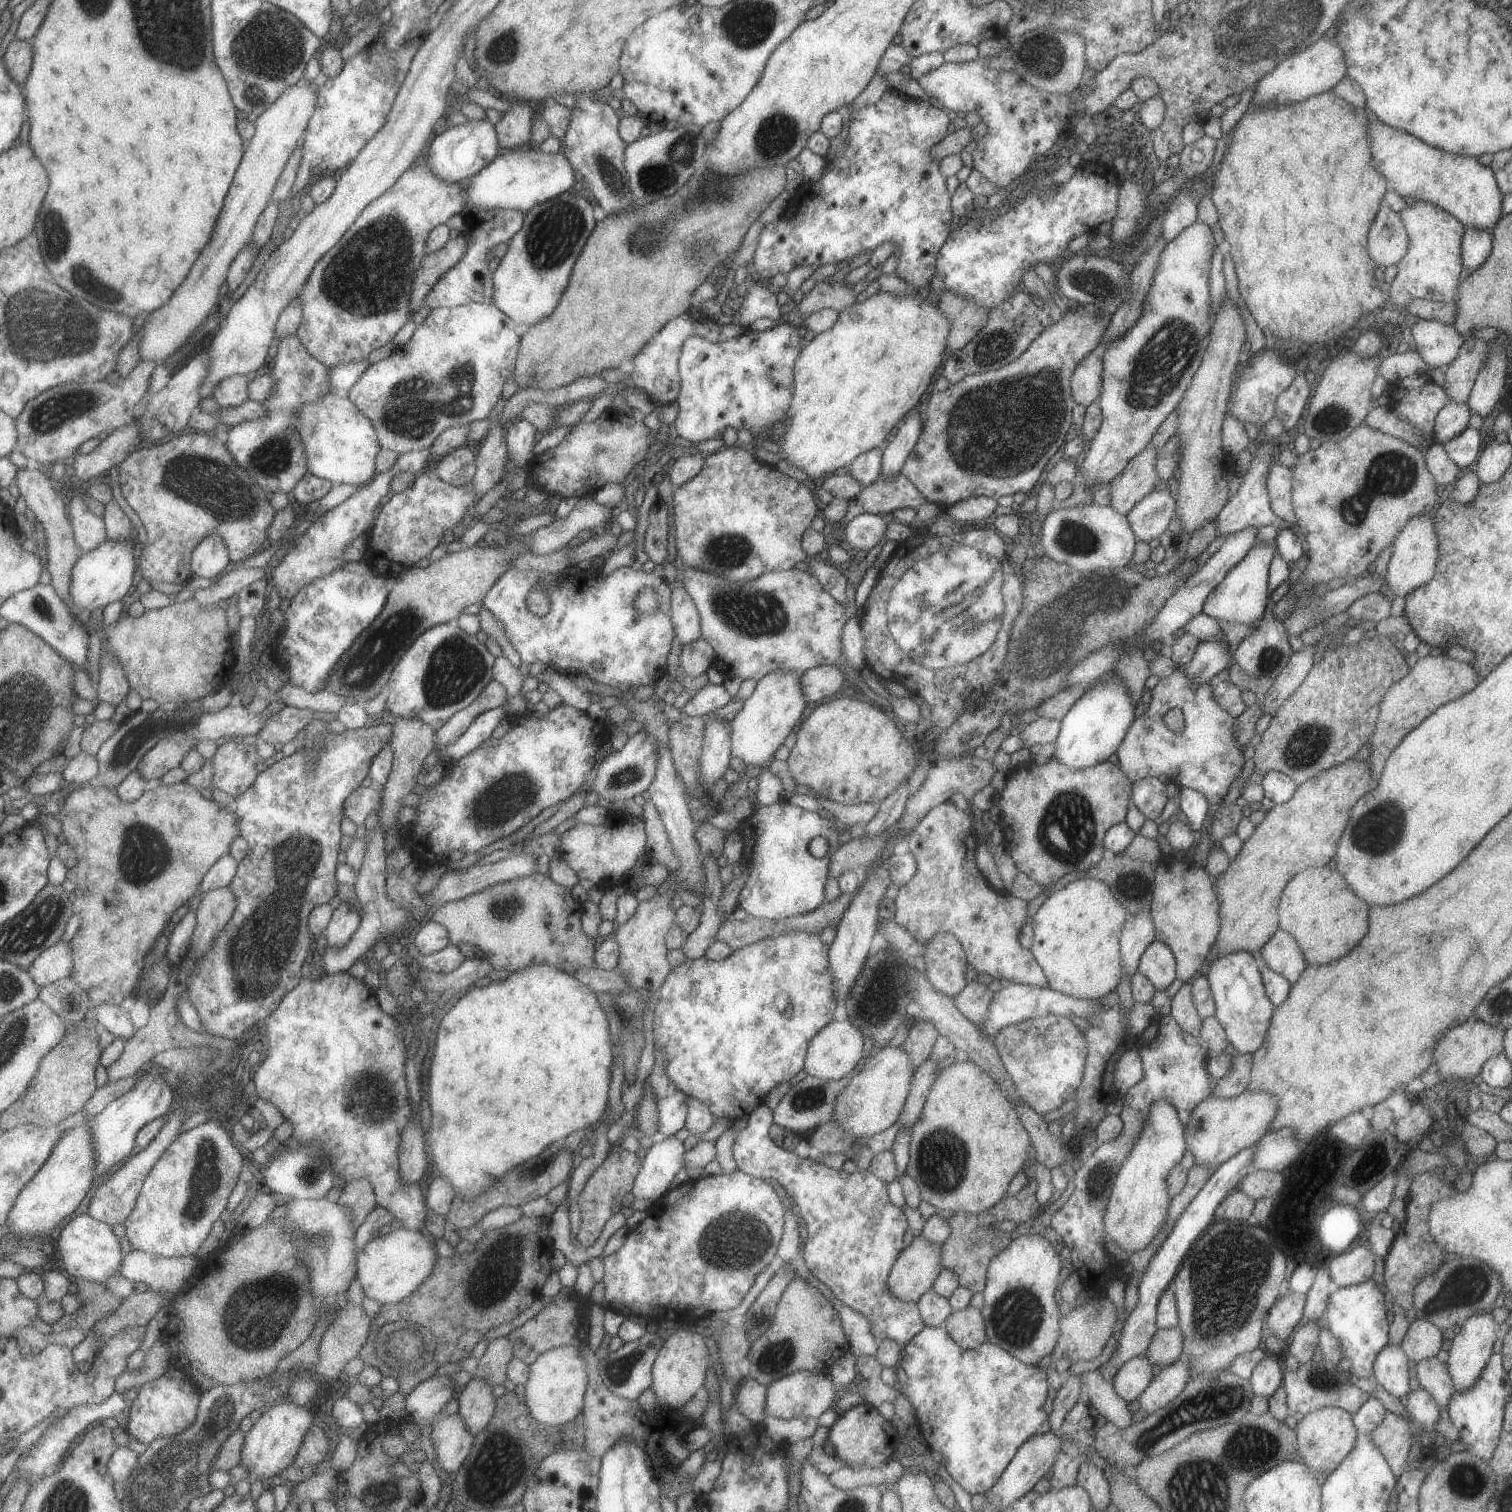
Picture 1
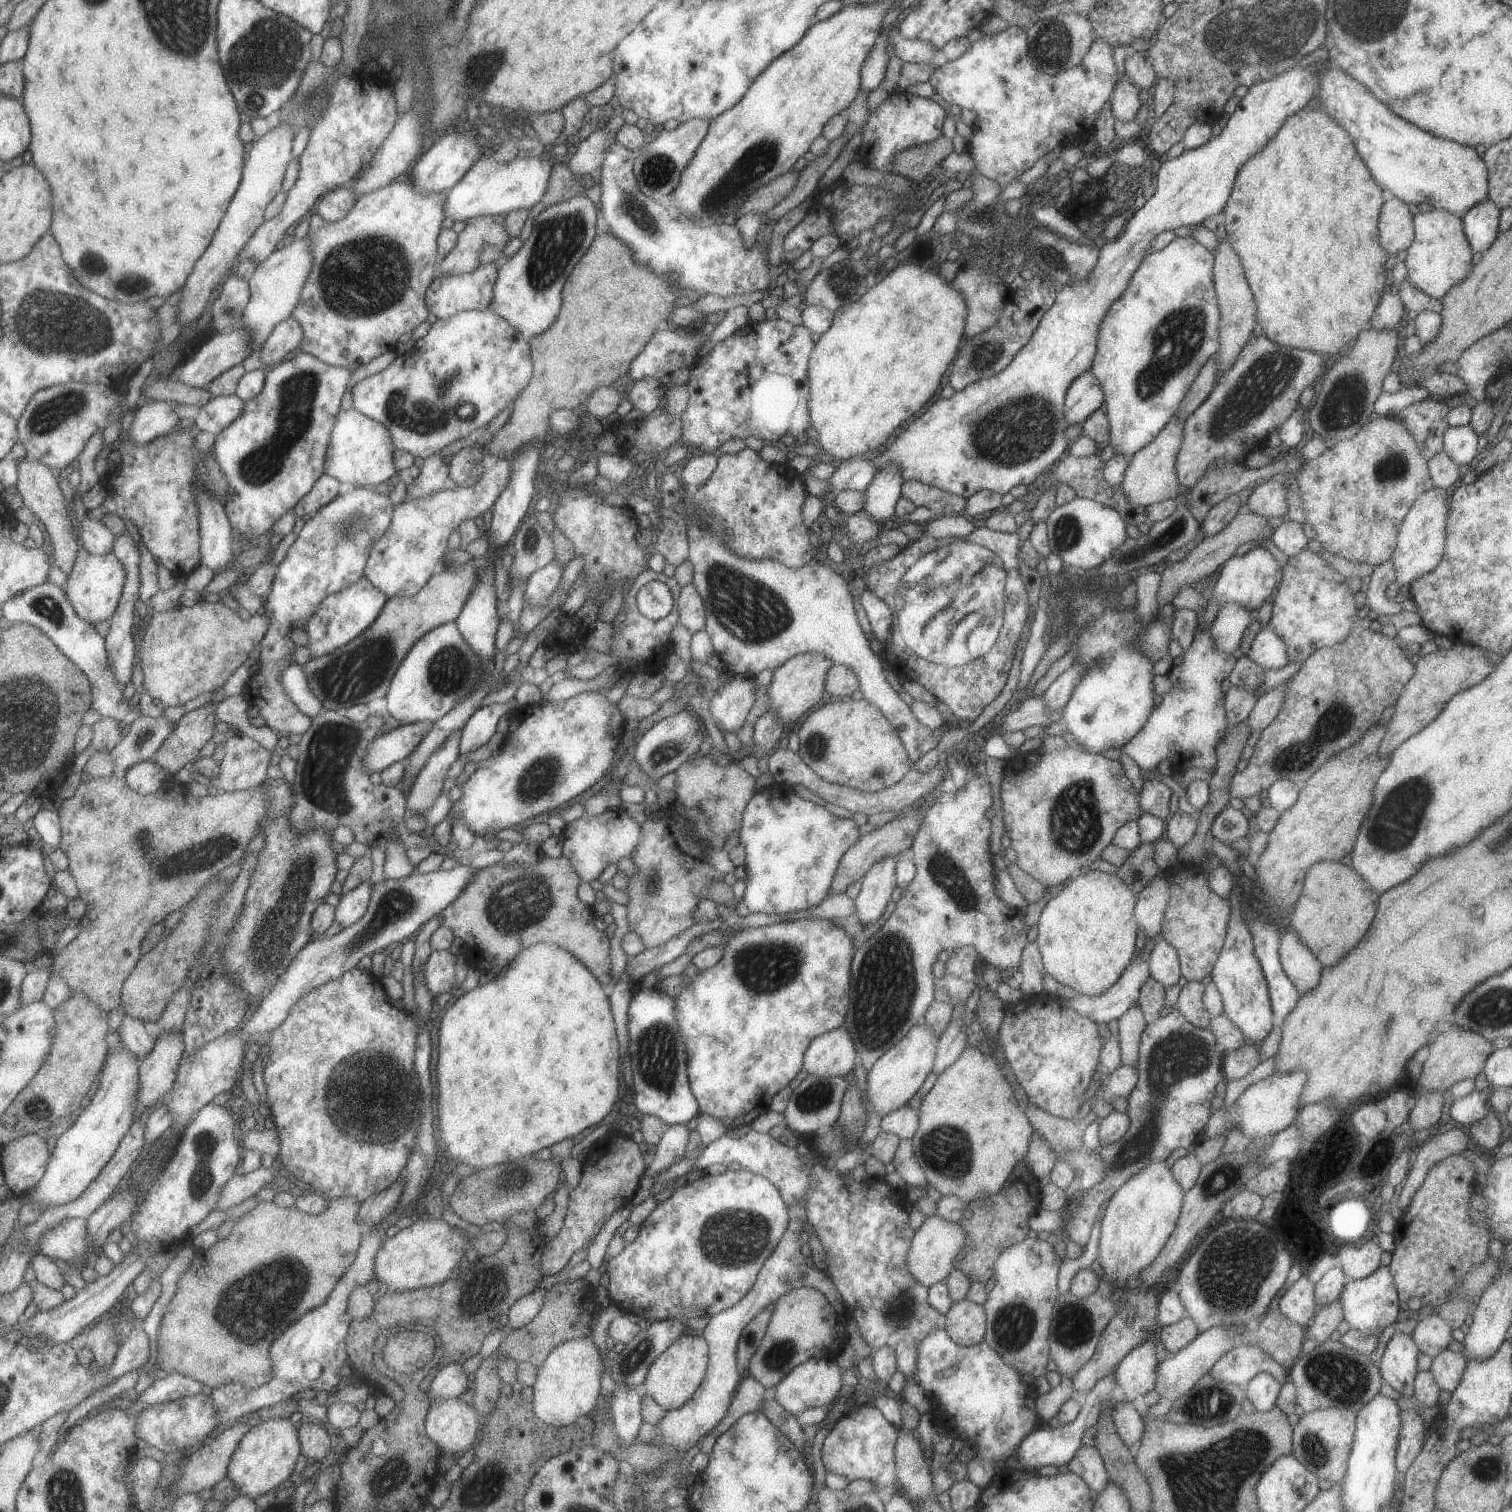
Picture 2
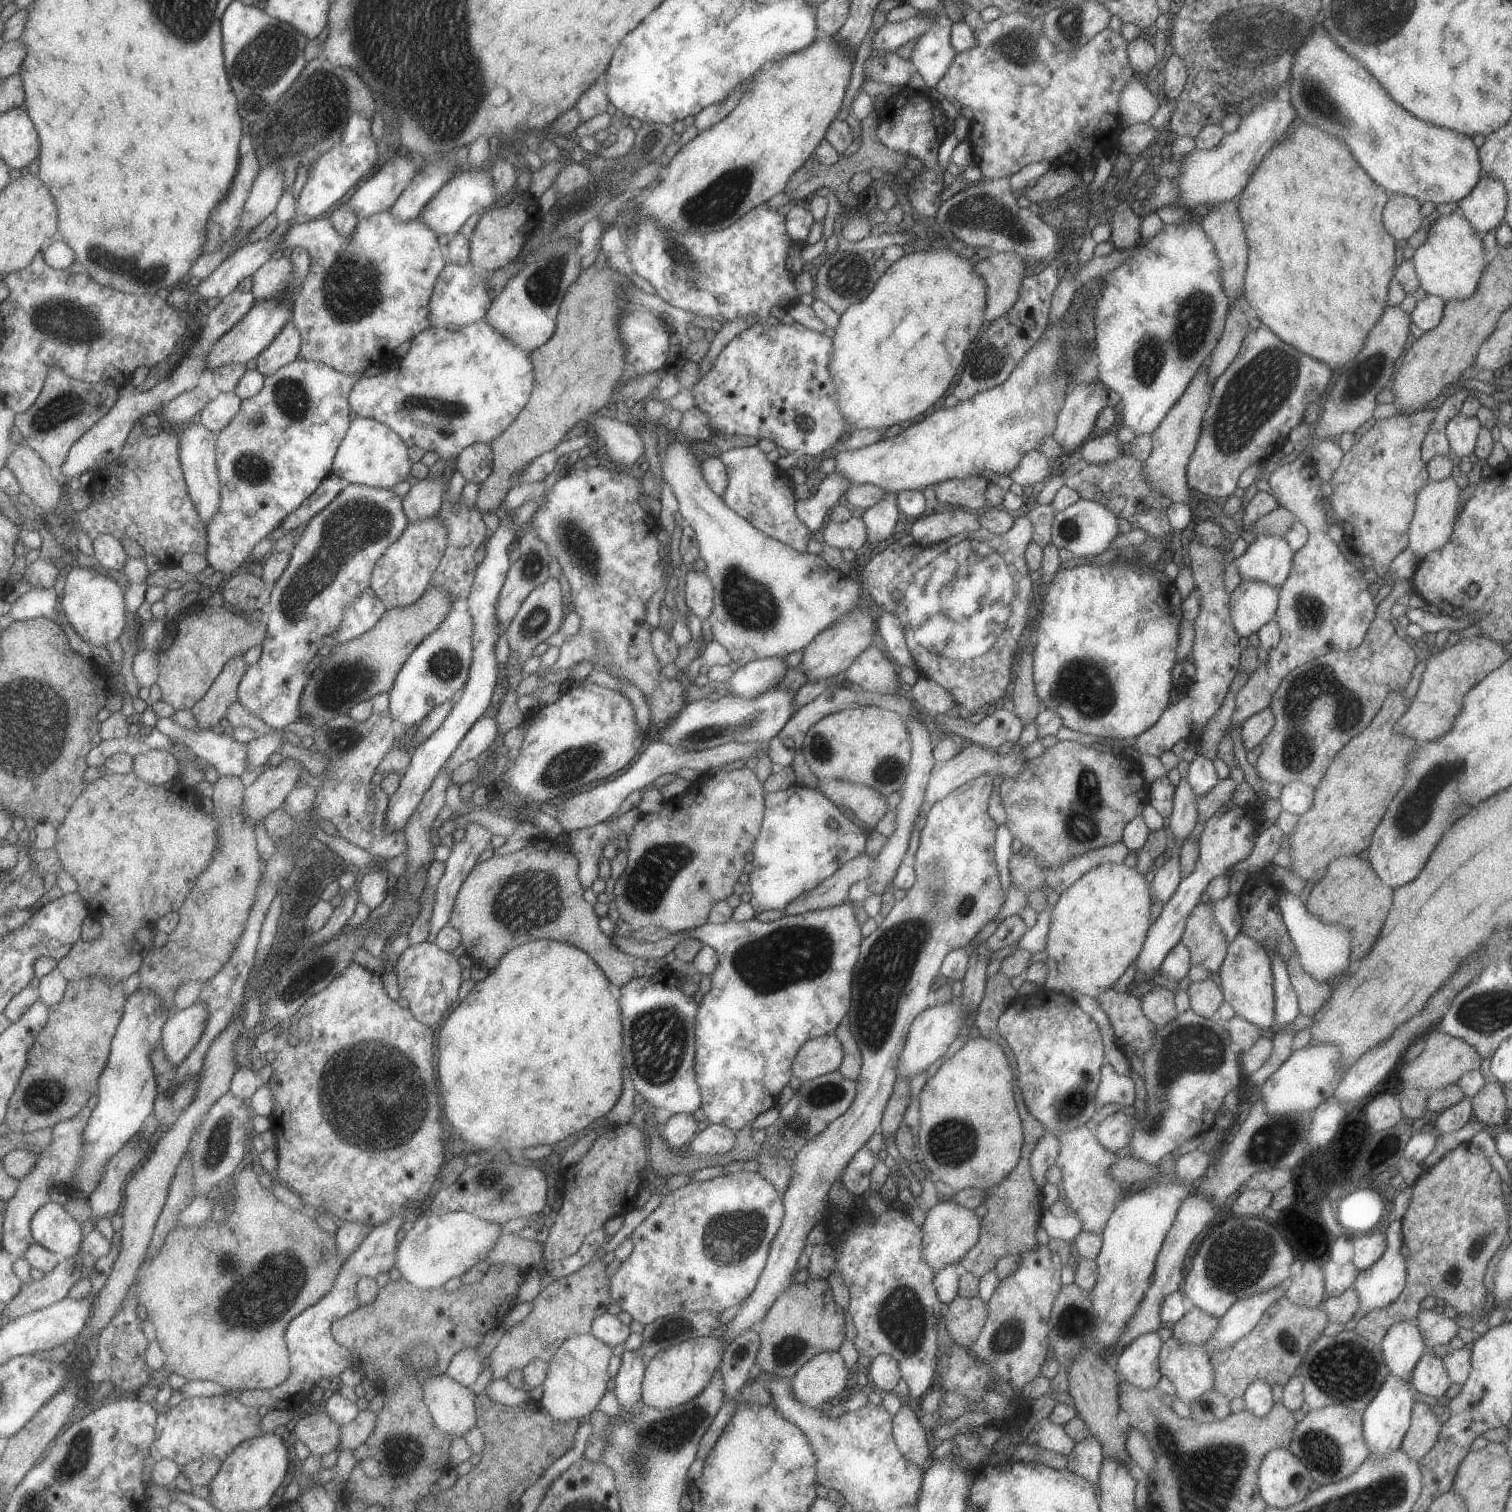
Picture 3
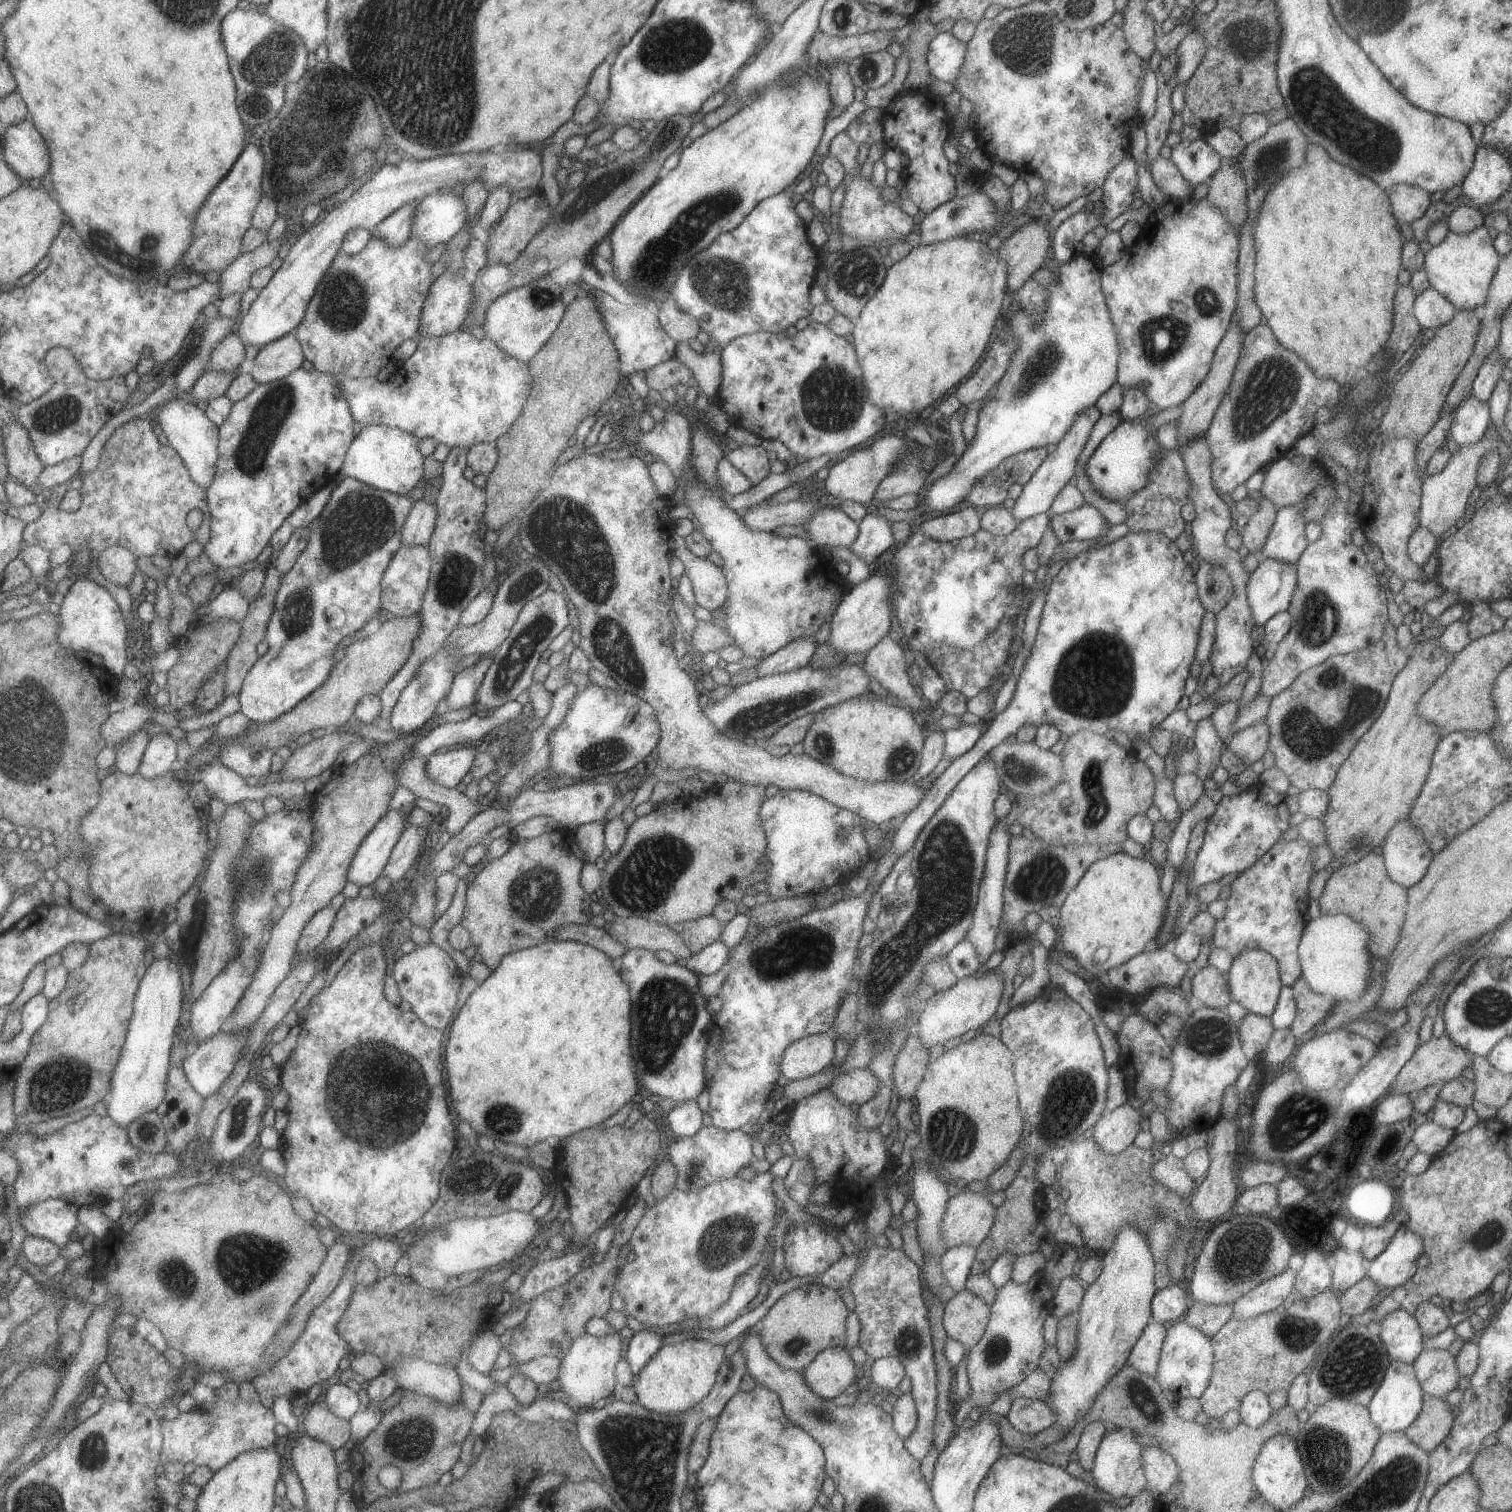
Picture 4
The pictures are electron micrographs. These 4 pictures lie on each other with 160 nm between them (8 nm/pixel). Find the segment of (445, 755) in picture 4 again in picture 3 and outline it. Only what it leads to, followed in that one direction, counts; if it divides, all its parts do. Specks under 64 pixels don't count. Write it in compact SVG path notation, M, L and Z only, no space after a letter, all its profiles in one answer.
M482 717L456 749L452 758L445 764L445 768L455 774L463 764L471 760L478 760L484 752L488 752L492 746L495 746L494 743L499 734L496 717Z

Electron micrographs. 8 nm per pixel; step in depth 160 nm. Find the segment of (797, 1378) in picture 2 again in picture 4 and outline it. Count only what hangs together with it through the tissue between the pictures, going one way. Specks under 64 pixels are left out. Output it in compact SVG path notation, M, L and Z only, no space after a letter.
M825 1348L807 1366L805 1381L817 1395L836 1398L856 1382L861 1371L846 1348Z

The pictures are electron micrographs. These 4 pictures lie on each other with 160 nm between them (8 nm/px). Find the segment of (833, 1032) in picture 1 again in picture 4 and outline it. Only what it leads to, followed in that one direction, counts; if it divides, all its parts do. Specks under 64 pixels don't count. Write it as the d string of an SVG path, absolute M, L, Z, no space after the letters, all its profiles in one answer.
M818 1033L795 1040L786 1047L780 1061L780 1072L789 1080L802 1080L820 1072L834 1060L834 1042L830 1033Z

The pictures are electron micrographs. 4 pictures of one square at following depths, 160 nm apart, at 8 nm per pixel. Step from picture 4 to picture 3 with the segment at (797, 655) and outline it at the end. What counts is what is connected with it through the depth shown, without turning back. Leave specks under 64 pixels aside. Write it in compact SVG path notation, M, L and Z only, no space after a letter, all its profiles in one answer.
M784 657L756 659L740 667L728 680L728 693L751 699L766 689L780 684L787 675L788 666Z

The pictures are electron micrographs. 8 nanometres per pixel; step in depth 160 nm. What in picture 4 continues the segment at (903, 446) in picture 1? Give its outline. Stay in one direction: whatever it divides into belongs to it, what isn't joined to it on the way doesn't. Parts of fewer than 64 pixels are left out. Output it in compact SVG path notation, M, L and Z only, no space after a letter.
M870 508L867 516L859 522L857 539L849 549L865 563L872 564L880 554L896 543L890 529L891 525L892 523L884 517L873 515L873 508Z

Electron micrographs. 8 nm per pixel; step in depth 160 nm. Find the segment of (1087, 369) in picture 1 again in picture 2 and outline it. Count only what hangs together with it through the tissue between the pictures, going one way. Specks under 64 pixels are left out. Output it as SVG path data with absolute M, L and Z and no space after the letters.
M1092 371L1083 372L1066 391L1065 421L1071 424L1084 424L1093 412L1104 408L1105 394L1100 381Z

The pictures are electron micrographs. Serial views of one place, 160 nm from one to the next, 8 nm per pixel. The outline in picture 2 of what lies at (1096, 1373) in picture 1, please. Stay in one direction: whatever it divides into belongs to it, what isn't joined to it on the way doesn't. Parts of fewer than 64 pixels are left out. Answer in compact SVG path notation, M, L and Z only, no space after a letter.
M1128 1401L1115 1403L1112 1410L1117 1433L1132 1452L1136 1451L1145 1431L1143 1416L1138 1413L1132 1402Z

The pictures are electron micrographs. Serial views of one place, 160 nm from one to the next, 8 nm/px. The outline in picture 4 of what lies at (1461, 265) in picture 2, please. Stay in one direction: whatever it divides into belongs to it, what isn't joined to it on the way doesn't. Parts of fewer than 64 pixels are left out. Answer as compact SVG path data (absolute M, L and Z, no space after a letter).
M1489 223L1480 225L1465 235L1450 231L1442 243L1433 246L1425 254L1423 266L1426 268L1430 286L1441 292L1458 311L1481 310L1487 301L1493 276L1501 261L1488 227Z

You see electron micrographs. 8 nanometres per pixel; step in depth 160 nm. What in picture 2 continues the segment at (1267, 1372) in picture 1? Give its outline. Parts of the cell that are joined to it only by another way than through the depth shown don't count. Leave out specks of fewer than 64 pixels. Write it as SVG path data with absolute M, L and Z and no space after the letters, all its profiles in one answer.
M1267 1372L1256 1373L1246 1384L1247 1399L1256 1411L1269 1411L1274 1408L1282 1385Z

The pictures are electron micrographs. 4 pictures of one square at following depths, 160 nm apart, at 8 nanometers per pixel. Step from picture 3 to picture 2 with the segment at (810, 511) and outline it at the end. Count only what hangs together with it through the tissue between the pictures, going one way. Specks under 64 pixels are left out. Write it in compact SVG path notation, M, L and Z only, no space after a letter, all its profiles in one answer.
M860 457L836 463L836 470L827 483L831 492L847 490L865 491L878 472L879 463L862 460Z

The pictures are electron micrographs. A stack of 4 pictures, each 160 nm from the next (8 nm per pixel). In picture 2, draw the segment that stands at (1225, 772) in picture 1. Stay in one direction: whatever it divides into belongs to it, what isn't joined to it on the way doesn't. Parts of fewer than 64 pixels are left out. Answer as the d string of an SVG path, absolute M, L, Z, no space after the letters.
M1197 627L1192 644L1185 650L1183 658L1180 666L1173 665L1167 673L1173 684L1172 689L1153 708L1144 728L1123 748L1123 752L1133 758L1142 771L1157 769L1164 759L1170 759L1174 768L1190 764L1209 769L1218 762L1217 746L1229 728L1225 692L1221 686L1230 676L1237 659L1233 653L1217 647L1211 627Z

